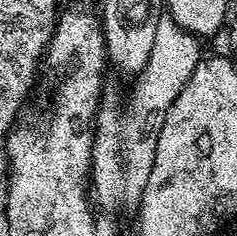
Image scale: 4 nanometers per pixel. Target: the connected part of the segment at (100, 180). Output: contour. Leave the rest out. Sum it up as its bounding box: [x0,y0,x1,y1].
[92,16,204,212]

